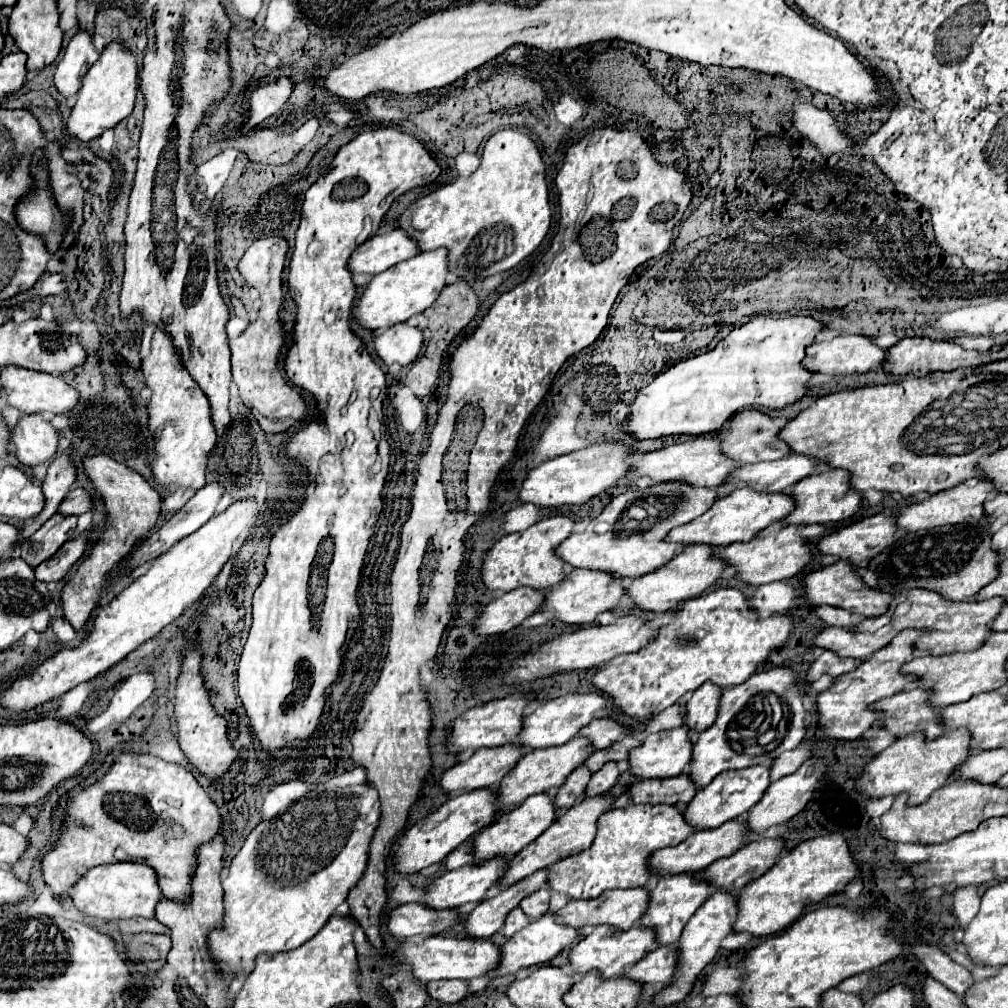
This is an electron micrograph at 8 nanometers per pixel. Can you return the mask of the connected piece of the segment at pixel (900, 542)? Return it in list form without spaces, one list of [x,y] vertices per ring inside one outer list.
[[[944,525],[896,537],[890,549],[878,553],[862,571],[870,589],[898,595],[906,589],[930,589],[950,601],[968,601],[998,575],[998,555],[990,549],[992,531],[986,525]]]

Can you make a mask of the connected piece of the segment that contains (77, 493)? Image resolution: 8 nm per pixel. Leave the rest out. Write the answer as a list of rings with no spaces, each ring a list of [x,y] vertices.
[[[76,487],[74,491],[70,491],[64,497],[64,501],[60,503],[60,507],[58,507],[58,511],[62,511],[66,517],[68,515],[76,515],[78,517],[78,515],[82,515],[82,513],[86,513],[90,509],[92,509],[92,499],[90,499],[88,491],[80,489],[80,487]]]

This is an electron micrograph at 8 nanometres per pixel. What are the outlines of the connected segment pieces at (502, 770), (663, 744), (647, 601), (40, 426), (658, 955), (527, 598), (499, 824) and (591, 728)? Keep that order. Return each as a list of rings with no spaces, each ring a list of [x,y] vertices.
[[[508,743],[496,749],[478,749],[464,763],[456,763],[438,777],[438,785],[446,795],[458,791],[474,791],[494,787],[502,781],[506,773],[514,769],[518,759],[524,755],[524,749]]]
[[[678,727],[678,729],[648,735],[640,747],[628,753],[630,773],[640,779],[666,779],[666,777],[682,775],[688,769],[690,755],[692,755],[692,743],[688,741],[688,733],[690,731],[686,727]]]
[[[708,545],[684,547],[660,569],[628,581],[626,597],[630,597],[634,607],[638,607],[642,611],[672,611],[672,609],[676,609],[678,603],[704,593],[722,575],[726,565],[722,561],[716,561],[712,555],[714,555],[714,549]]]
[[[24,415],[10,427],[14,455],[24,465],[40,465],[58,451],[58,431],[40,415]]]
[[[676,945],[658,947],[650,951],[642,961],[632,965],[622,977],[630,981],[638,981],[640,985],[646,983],[662,983],[666,985],[676,971]]]
[[[522,587],[490,601],[474,619],[472,629],[478,635],[500,635],[518,627],[542,605],[542,591]]]
[[[546,793],[530,795],[524,803],[520,803],[510,813],[502,813],[494,823],[482,829],[478,837],[474,837],[474,843],[472,843],[474,861],[486,861],[490,857],[514,857],[520,849],[530,845],[542,831],[546,831],[554,821],[556,821],[554,799],[548,797]]]
[[[594,719],[578,735],[590,739],[590,745],[598,751],[598,749],[606,749],[620,737],[628,735],[628,731],[626,731],[626,727],[622,727],[620,723],[616,723],[612,719]]]

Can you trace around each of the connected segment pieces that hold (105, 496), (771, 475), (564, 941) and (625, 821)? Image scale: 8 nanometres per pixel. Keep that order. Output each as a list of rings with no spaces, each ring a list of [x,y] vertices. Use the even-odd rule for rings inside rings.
[[[94,455],[88,459],[82,459],[84,473],[94,483],[94,489],[98,491],[104,511],[106,511],[106,525],[100,537],[96,539],[94,547],[90,549],[88,557],[82,559],[76,573],[70,577],[70,581],[62,587],[60,599],[62,599],[62,611],[64,617],[70,621],[70,625],[78,631],[88,621],[98,595],[108,579],[108,573],[112,567],[116,567],[124,557],[128,557],[134,549],[134,545],[146,537],[160,515],[160,495],[156,489],[136,471],[128,469],[124,463],[114,461],[108,455]]]
[[[788,455],[776,461],[742,465],[726,477],[726,483],[720,485],[718,497],[726,497],[734,489],[742,489],[742,487],[750,487],[754,491],[768,491],[768,493],[788,491],[788,487],[808,477],[818,465],[820,461],[802,455]]]
[[[550,913],[542,915],[540,919],[532,921],[530,925],[526,925],[526,929],[514,933],[512,939],[508,939],[504,945],[502,945],[502,965],[498,967],[498,973],[488,973],[486,977],[488,979],[496,979],[496,977],[502,977],[502,975],[510,975],[510,973],[516,973],[518,969],[522,967],[530,967],[530,965],[538,965],[538,963],[546,963],[550,959],[554,959],[564,947],[572,945],[578,937],[578,929],[572,929],[572,927],[562,927],[554,921],[554,917]]]
[[[622,805],[602,813],[594,843],[568,859],[548,867],[548,885],[572,899],[598,897],[608,889],[644,887],[654,875],[648,869],[650,853],[668,845],[678,845],[694,829],[686,825],[678,805]]]

